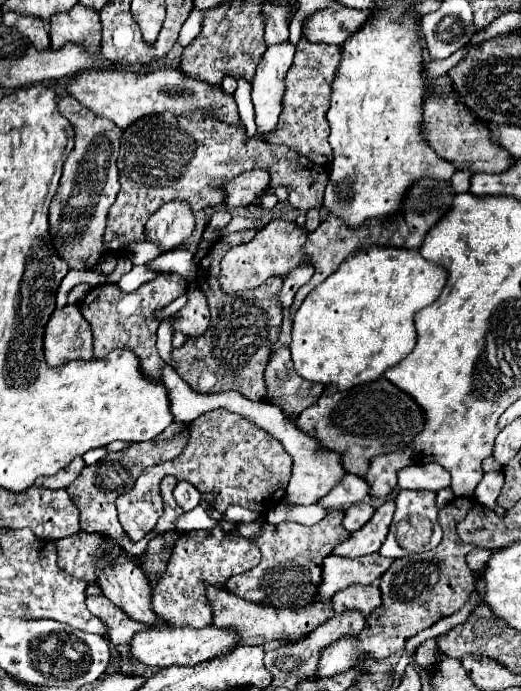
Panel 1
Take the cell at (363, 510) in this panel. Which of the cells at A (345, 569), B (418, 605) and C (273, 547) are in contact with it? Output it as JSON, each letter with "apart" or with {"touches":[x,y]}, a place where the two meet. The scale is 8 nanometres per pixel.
{"A":"apart","B":"apart","C":{"touches":[342,523]}}

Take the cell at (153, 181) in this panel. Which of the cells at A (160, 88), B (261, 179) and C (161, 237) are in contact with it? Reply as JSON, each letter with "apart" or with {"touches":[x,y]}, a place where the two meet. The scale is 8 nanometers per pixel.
{"A":{"touches":[182,114]},"B":{"touches":[241,173]},"C":{"touches":[160,207]}}

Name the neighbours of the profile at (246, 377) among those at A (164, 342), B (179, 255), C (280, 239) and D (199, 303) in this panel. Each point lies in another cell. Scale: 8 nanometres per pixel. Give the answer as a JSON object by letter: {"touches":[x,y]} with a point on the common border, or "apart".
{"A":{"touches":[171,356]},"B":{"touches":[197,271]},"C":{"touches":[243,290]},"D":{"touches":[208,310]}}

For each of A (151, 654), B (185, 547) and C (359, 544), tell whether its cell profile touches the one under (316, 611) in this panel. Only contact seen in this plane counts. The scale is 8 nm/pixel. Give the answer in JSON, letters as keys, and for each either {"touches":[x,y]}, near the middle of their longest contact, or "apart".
{"A":{"touches":[228,628]},"B":{"touches":[206,599]},"C":"apart"}

